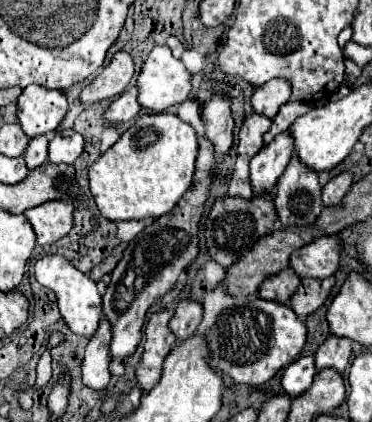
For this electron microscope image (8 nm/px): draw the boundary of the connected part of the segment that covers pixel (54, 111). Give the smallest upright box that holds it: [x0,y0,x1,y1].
[17,86,67,138]

